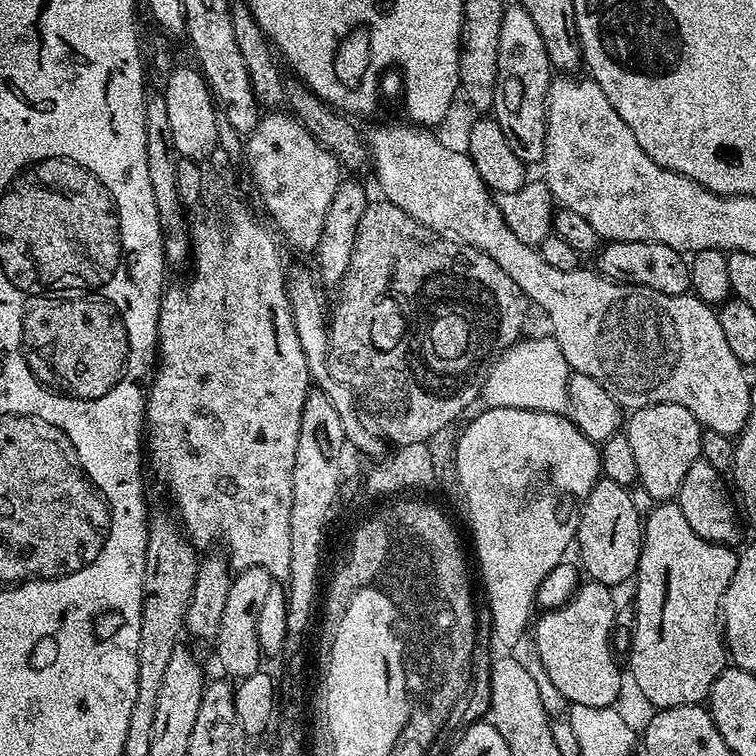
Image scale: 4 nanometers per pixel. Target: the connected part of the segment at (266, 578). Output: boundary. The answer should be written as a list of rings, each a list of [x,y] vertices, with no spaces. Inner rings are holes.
[[[241,568],[232,577],[230,595],[222,610],[222,622],[214,641],[216,656],[232,678],[243,678],[261,671],[262,653],[258,646],[258,618],[266,598],[274,590],[274,577],[261,568]]]

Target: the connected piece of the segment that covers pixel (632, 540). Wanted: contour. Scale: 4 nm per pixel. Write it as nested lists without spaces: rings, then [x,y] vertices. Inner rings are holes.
[[[603,478],[596,481],[580,508],[580,521],[576,527],[575,547],[580,547],[583,571],[589,572],[597,584],[617,586],[633,579],[640,561],[642,543],[642,512],[636,509],[627,487]]]

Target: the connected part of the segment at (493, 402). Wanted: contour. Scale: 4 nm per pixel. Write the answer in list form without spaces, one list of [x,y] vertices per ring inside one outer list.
[[[548,334],[537,340],[524,338],[507,348],[488,371],[482,401],[485,409],[510,407],[562,416],[567,413],[570,402],[569,375],[566,354],[562,354],[555,338]]]

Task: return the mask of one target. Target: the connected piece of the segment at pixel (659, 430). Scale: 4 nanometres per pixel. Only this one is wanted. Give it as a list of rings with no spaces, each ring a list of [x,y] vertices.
[[[655,404],[645,408],[635,409],[627,417],[626,435],[630,442],[630,447],[634,450],[634,463],[638,466],[636,475],[639,487],[644,487],[646,495],[652,502],[672,502],[677,499],[679,487],[686,476],[687,470],[693,466],[694,462],[701,459],[700,454],[700,434],[702,426],[686,410],[686,406],[674,406],[673,404]]]

